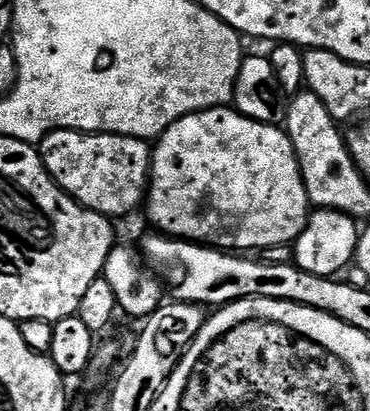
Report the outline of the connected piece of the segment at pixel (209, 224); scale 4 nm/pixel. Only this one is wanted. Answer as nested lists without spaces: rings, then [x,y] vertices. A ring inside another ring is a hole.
[[[215,106],[202,112],[194,112],[190,116],[182,116],[166,128],[166,132],[155,139],[152,146],[152,173],[148,176],[148,193],[146,195],[146,210],[148,218],[155,229],[170,238],[179,238],[189,242],[211,244],[225,252],[261,252],[270,249],[272,245],[286,245],[295,243],[300,233],[306,228],[310,217],[310,203],[306,196],[306,184],[302,180],[300,165],[296,159],[294,148],[290,144],[288,135],[279,125],[270,122],[259,122],[248,118],[235,108]]]

